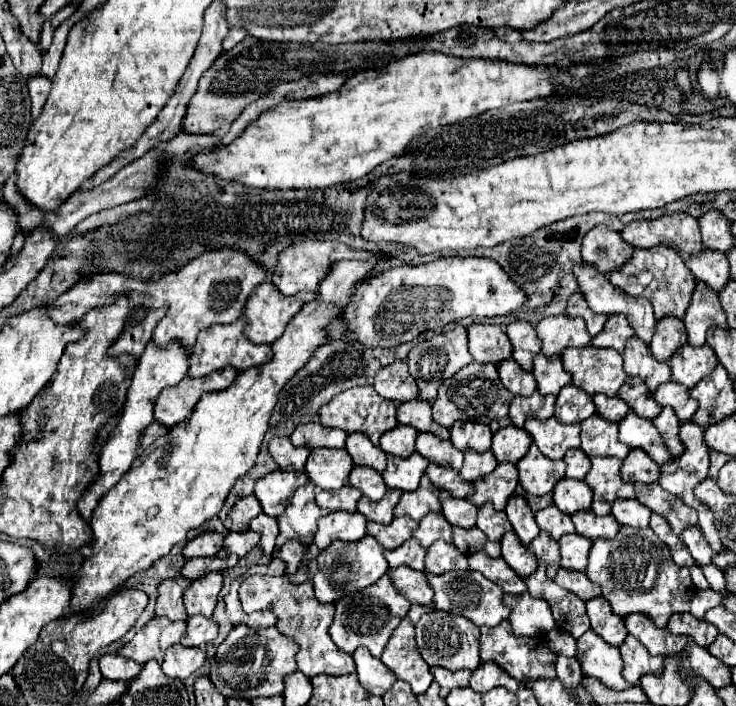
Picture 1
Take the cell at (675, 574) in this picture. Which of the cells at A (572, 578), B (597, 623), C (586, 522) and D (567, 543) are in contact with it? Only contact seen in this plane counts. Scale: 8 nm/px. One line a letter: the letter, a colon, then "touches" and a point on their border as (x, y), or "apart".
A: touches (593, 582)
B: touches (611, 608)
C: touches (609, 538)
D: touches (587, 556)

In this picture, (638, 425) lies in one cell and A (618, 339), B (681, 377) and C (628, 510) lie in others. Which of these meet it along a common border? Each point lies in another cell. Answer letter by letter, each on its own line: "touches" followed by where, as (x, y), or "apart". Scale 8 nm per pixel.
A: apart
B: apart
C: apart

